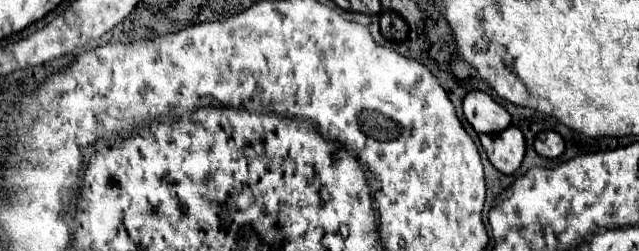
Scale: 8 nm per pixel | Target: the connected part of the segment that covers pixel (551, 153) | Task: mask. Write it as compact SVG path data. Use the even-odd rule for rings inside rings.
M544 131L536 137L536 153L546 159L556 159L564 153L564 141L556 131Z

